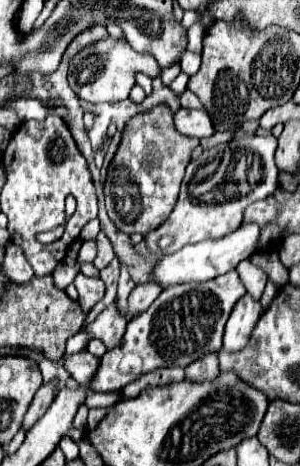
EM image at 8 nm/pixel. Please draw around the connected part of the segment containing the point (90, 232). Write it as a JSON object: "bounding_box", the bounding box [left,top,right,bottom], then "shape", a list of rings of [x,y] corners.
{"bounding_box":[80,218,101,242],"shape":[[[95,218],[88,222],[80,233],[80,239],[85,242],[88,240],[95,239],[101,231],[100,222],[98,218]]]}

